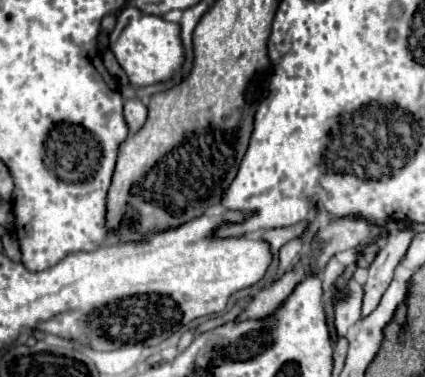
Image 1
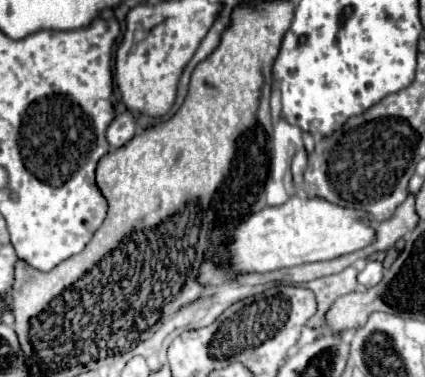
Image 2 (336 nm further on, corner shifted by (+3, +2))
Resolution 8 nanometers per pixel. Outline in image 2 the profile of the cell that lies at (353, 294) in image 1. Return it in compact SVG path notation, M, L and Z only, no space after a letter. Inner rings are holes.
M369 261L363 271L359 271L357 281L359 283L379 283L383 277L383 265L379 261Z

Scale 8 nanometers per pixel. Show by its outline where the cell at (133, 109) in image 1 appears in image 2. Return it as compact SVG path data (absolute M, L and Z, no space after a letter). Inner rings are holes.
M125 111L125 113L117 115L113 119L113 123L109 125L109 129L107 129L107 141L109 141L111 149L117 149L117 147L125 145L135 133L137 133L135 115L131 111Z

